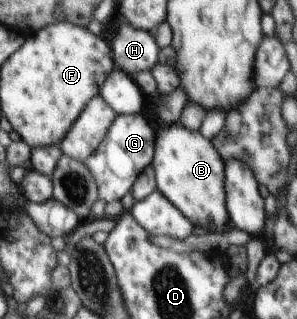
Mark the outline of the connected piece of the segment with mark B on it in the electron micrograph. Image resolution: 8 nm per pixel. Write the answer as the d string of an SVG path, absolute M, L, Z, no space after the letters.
M180 124L166 125L160 133L155 132L154 169L157 190L160 191L190 222L196 227L208 228L210 233L222 235L231 223L226 206L225 164L211 141L206 140L201 132L194 132Z

